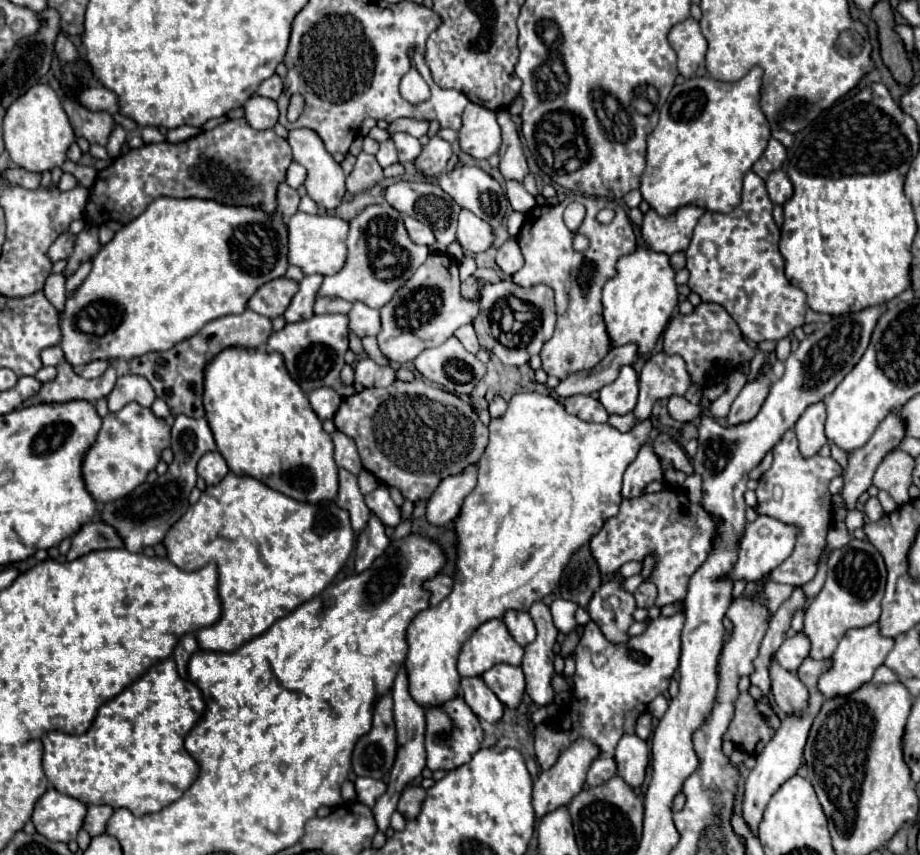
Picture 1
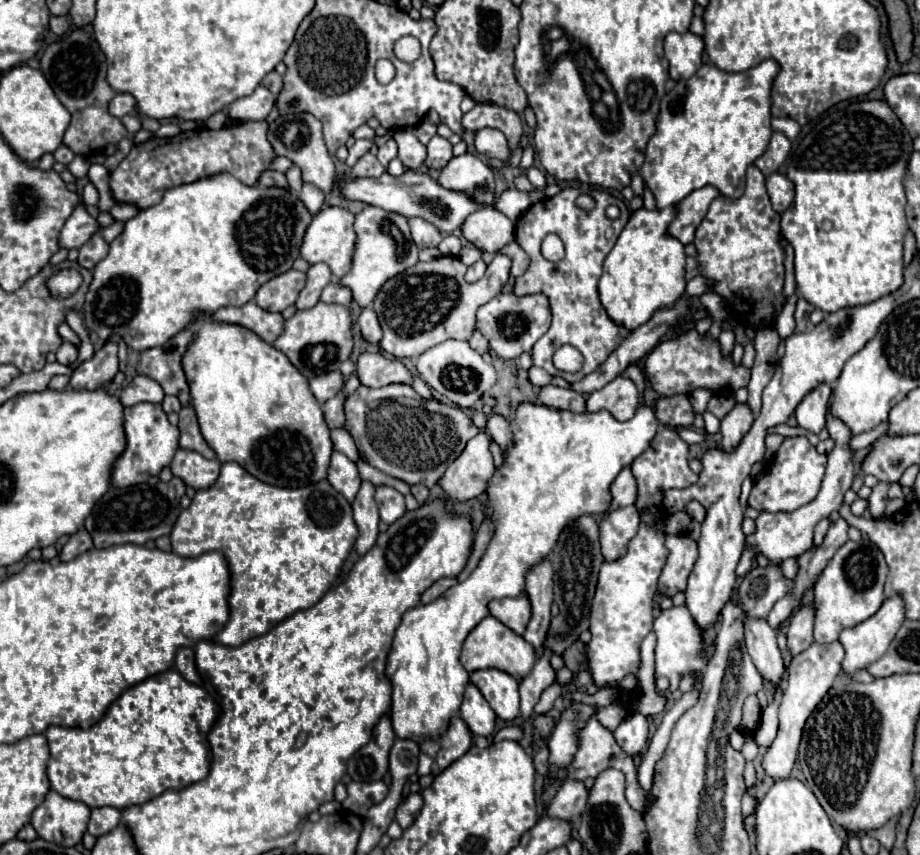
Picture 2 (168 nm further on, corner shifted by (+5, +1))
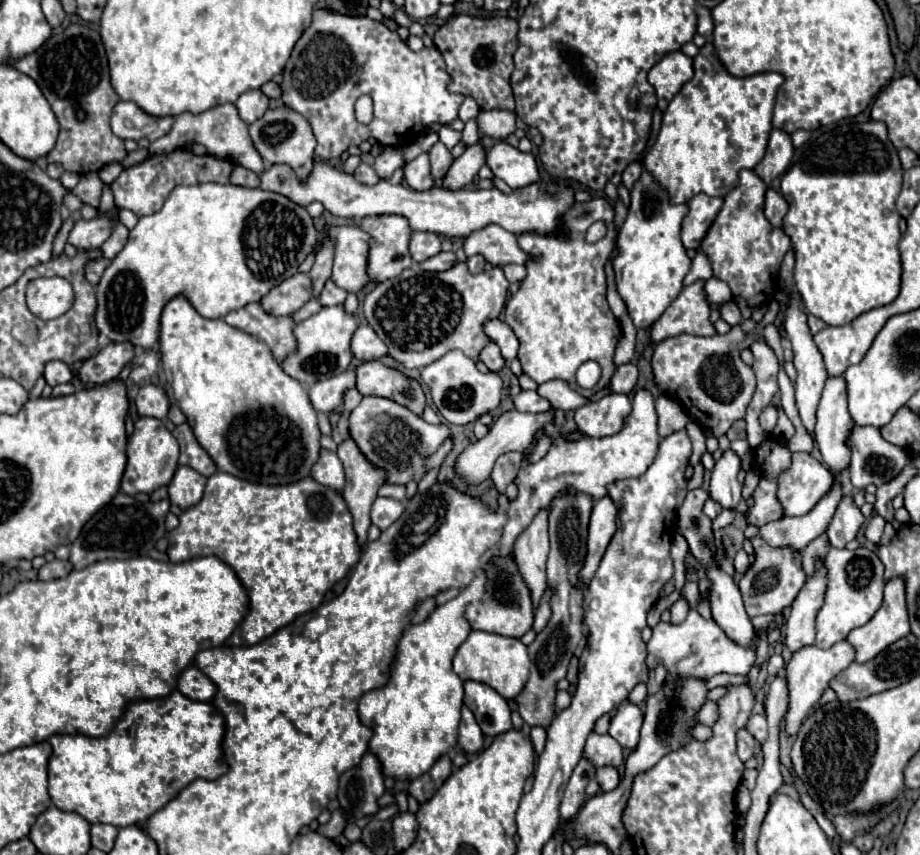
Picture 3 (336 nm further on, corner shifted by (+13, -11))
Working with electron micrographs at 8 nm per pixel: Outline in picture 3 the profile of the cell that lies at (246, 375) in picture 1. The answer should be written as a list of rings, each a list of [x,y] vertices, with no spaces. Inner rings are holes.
[[[176,296],[162,310],[160,358],[176,404],[220,472],[260,484],[288,484],[310,474],[320,452],[316,410],[304,386],[282,370],[262,340],[226,324],[222,318],[208,320],[200,316],[186,296]]]

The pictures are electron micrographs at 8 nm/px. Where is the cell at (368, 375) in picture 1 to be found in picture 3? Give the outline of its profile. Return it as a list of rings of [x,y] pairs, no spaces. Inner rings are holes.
[[[380,360],[364,362],[356,368],[356,374],[358,392],[362,396],[384,396],[422,416],[426,408],[426,394],[418,380],[404,376],[400,370],[390,368]]]

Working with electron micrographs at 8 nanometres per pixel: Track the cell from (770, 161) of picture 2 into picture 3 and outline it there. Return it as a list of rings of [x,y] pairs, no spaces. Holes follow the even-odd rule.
[[[772,130],[766,156],[754,171],[769,185],[773,179],[782,176],[788,170],[792,162],[792,154],[794,154],[794,146],[790,134],[784,130]]]

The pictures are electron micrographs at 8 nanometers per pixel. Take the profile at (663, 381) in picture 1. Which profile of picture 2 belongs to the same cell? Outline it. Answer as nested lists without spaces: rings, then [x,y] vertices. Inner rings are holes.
[[[696,330],[686,332],[678,340],[664,340],[660,342],[644,362],[644,378],[652,384],[652,388],[662,396],[676,396],[676,394],[690,394],[696,388],[710,388],[714,394],[722,394],[728,390],[738,390],[740,386],[748,384],[750,370],[744,366],[734,368],[732,358],[722,358],[718,342],[706,338],[700,338]]]

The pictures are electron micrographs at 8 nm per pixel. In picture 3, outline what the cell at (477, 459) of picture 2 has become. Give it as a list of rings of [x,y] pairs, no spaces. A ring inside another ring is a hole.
[[[554,408],[546,410],[546,412],[540,412],[540,414],[530,414],[530,412],[518,412],[518,410],[508,410],[506,414],[502,414],[492,426],[490,426],[490,432],[486,438],[470,444],[460,456],[458,456],[458,462],[456,462],[456,470],[466,478],[466,482],[470,484],[480,484],[482,480],[486,480],[492,472],[492,466],[496,462],[496,458],[500,454],[506,454],[510,450],[518,450],[518,452],[524,452],[540,434],[540,430],[550,424],[554,420]]]

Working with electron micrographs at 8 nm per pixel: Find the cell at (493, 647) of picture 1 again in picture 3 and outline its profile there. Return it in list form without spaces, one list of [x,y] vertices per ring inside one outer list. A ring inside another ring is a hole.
[[[480,630],[470,632],[470,636],[460,644],[460,648],[454,654],[454,672],[462,680],[476,680],[488,684],[490,688],[500,692],[500,696],[504,696],[506,700],[512,700],[522,692],[528,680],[528,668],[530,658],[526,646],[518,638],[506,638]]]

